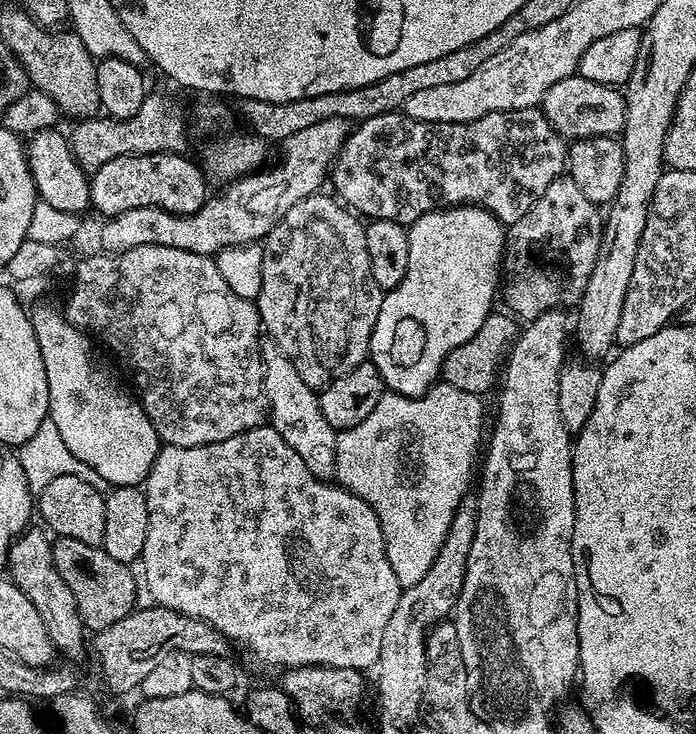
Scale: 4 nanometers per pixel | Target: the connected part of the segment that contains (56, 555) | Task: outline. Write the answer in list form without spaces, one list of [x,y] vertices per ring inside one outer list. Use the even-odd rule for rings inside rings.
[[[56,536],[52,540],[52,557],[58,574],[62,574],[62,582],[70,586],[70,594],[74,594],[74,602],[78,602],[78,614],[85,629],[98,633],[106,626],[114,626],[118,618],[126,618],[126,614],[137,607],[138,580],[132,577],[133,569],[122,562],[114,562],[103,547],[95,548],[74,538]]]

